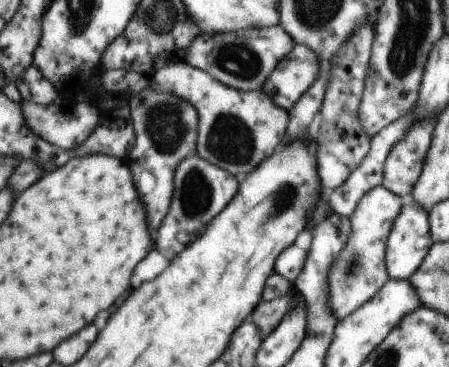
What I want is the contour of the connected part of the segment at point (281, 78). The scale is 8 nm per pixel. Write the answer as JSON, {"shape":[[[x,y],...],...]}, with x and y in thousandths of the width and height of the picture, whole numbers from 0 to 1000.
{"shape":[[[657,123],[586,226],[586,253],[630,297],[648,297],[710,210],[710,161],[679,123]]]}

